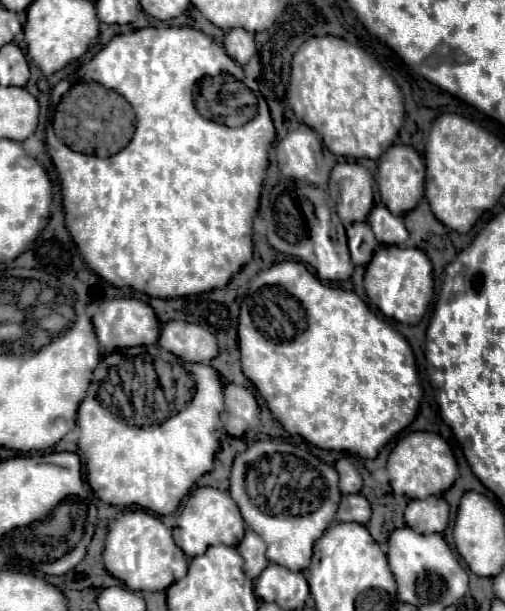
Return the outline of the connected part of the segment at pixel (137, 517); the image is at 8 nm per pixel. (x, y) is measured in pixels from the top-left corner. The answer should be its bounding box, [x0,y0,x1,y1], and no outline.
[103,510,187,592]

